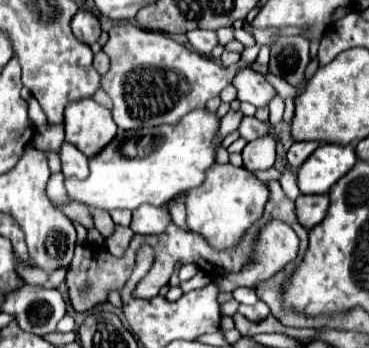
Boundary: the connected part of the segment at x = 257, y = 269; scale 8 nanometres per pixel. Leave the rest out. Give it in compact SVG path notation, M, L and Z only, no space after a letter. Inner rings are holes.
M271 221L259 235L257 241L257 255L255 263L245 267L241 273L231 273L217 277L215 283L223 287L223 291L233 291L237 287L251 287L255 289L257 283L271 279L279 271L285 269L297 257L299 237L291 227L279 221Z

